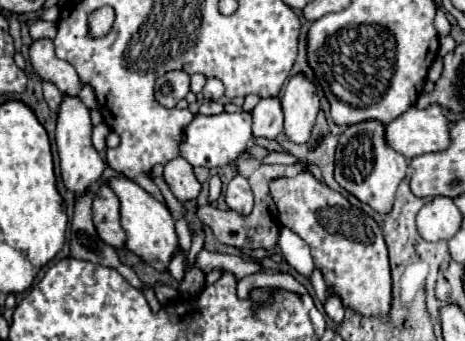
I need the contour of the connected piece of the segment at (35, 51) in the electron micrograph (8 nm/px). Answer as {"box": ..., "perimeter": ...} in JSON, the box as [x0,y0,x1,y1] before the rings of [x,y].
{"box":[29,38,83,92],"perimeter":[[[49,38],[35,40],[29,48],[29,56],[31,56],[31,64],[33,64],[35,72],[43,80],[53,82],[61,92],[79,92],[81,90],[83,84],[79,82],[75,68],[69,62],[59,60],[55,56],[53,40],[49,40]]]}

